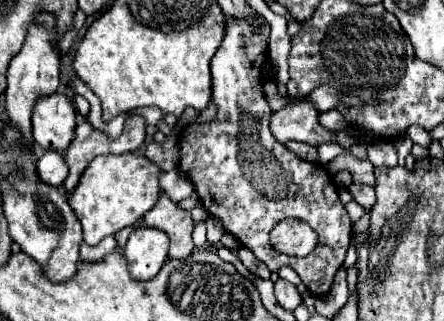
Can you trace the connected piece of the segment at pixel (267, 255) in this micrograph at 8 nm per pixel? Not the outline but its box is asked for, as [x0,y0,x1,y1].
[179,18,353,298]

